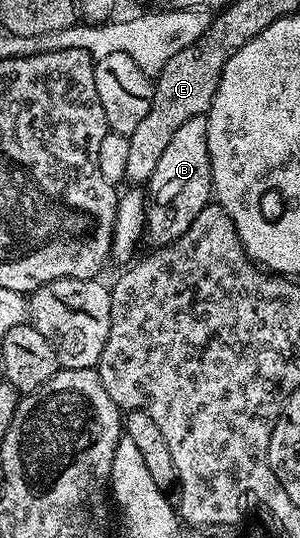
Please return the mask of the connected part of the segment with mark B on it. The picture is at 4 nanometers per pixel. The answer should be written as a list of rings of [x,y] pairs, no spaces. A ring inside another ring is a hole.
[[[194,116],[177,126],[169,146],[165,146],[161,158],[157,158],[157,170],[147,179],[143,205],[146,243],[151,243],[152,249],[172,244],[212,200],[207,122],[203,116]]]

